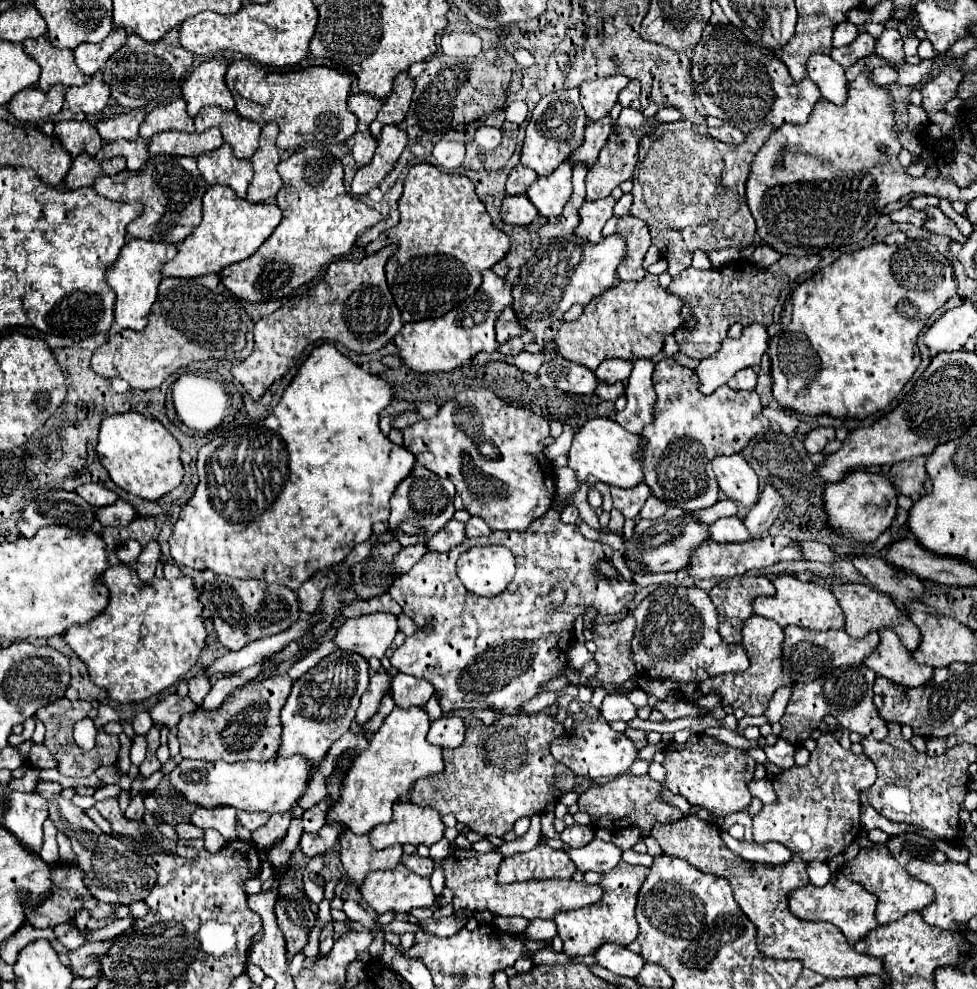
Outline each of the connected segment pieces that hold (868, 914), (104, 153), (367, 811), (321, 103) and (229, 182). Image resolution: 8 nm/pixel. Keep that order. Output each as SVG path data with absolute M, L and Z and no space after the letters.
M835 872L831 876L829 884L825 884L821 888L813 886L813 884L807 884L807 886L797 888L795 892L791 892L791 896L789 896L789 908L799 918L825 920L825 922L831 922L831 924L839 926L841 932L845 934L845 938L851 944L863 940L869 930L879 928L879 924L875 920L877 896L875 894L867 894L863 888L859 888L859 884L847 880L841 872Z
M137 138L137 140L111 140L105 142L105 146L97 152L97 160L109 160L113 156L125 156L127 158L127 168L129 170L139 170L143 162L149 158L147 150L149 140L147 138Z
M395 708L383 720L375 736L369 740L367 750L355 756L353 764L349 766L343 778L341 798L327 812L325 822L339 822L355 834L369 834L369 830L373 830L377 824L391 822L393 804L409 794L415 780L443 770L441 748L435 748L425 740L427 728L429 720L423 708Z
M235 60L227 70L227 86L235 98L235 112L241 118L267 124L279 124L277 146L297 150L307 146L345 144L357 130L357 116L347 108L353 78L327 66L309 66L301 70L267 70L253 60Z
M223 144L217 150L197 156L197 162L199 162L199 170L209 186L225 184L225 186L233 188L239 198L245 198L247 186L253 178L251 160L237 158L233 154L231 146Z

